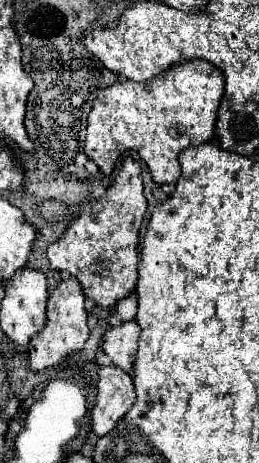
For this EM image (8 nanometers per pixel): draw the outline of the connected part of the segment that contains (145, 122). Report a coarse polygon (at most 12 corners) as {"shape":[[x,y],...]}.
{"shape":[[204,60],[116,82],[88,114],[106,176],[138,152],[158,186],[212,140],[222,72]]}

